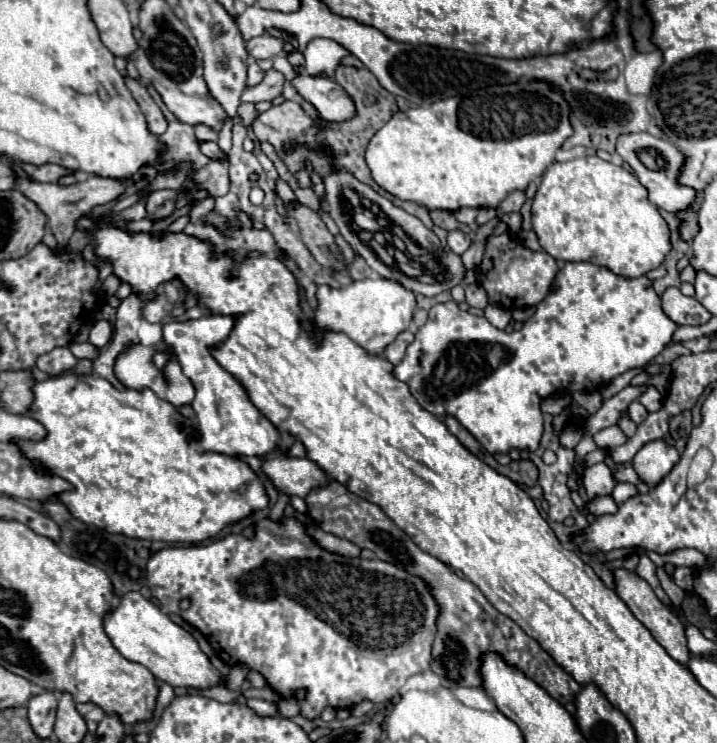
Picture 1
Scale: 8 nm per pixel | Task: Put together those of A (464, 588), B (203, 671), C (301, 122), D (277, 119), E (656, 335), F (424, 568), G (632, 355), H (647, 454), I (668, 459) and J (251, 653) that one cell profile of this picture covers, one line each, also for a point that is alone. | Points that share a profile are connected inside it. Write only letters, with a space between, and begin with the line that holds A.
A F
B
C D
E G
H I
J

